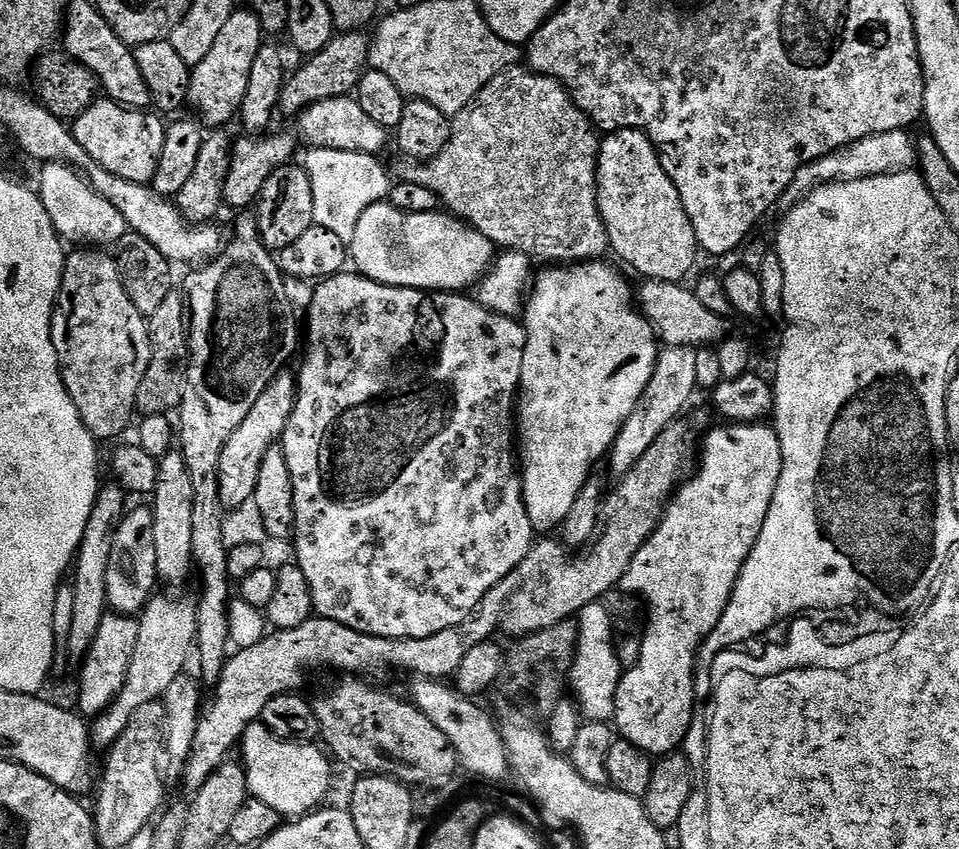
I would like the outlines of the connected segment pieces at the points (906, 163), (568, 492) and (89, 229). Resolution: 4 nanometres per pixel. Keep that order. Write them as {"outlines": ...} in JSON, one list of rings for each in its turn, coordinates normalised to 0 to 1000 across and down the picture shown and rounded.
{"outlines":[[[[943,153],[911,158],[845,191],[836,200],[832,200],[828,214],[818,225],[816,239],[822,243],[828,241],[859,217],[873,217],[876,212],[902,212],[912,207],[929,207],[931,203],[954,199],[956,197],[955,165],[947,159],[948,157]]],[[[601,309],[595,313],[571,313],[567,322],[554,331],[553,343],[544,364],[544,380],[548,393],[548,412],[544,422],[544,441],[540,463],[540,551],[544,557],[546,571],[546,595],[553,605],[556,623],[563,629],[571,629],[575,622],[583,623],[587,618],[590,605],[594,605],[594,596],[599,596],[599,587],[613,567],[617,551],[626,541],[635,536],[642,512],[648,502],[657,492],[663,481],[665,469],[669,469],[669,459],[674,459],[674,450],[682,441],[684,424],[690,410],[684,398],[684,390],[678,384],[675,375],[665,366],[661,357],[661,339],[658,339],[636,312],[631,309]]],[[[47,193],[41,200],[40,230],[64,283],[75,290],[120,290],[136,272],[131,257],[127,257],[127,252],[123,252],[111,233],[103,231],[78,198],[70,198],[67,193]]]]}

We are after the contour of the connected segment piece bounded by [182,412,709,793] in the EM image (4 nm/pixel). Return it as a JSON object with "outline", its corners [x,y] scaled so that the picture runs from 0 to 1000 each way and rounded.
{"outline":[[[734,485],[719,490],[697,499],[694,506],[686,511],[686,521],[682,521],[682,525],[665,539],[661,554],[641,567],[642,576],[639,580],[637,576],[627,592],[624,625],[612,644],[597,654],[583,635],[560,635],[544,663],[531,678],[523,681],[523,686],[519,686],[507,704],[503,704],[495,723],[486,728],[486,733],[478,733],[478,737],[469,737],[469,742],[448,747],[448,751],[408,754],[377,747],[373,742],[365,742],[365,737],[357,737],[357,733],[344,733],[330,726],[315,733],[315,737],[307,737],[307,742],[285,743],[265,761],[243,767],[223,807],[222,815],[225,816],[218,824],[216,821],[205,850],[200,888],[190,915],[195,932],[205,933],[211,921],[215,921],[215,916],[219,916],[219,912],[239,894],[238,885],[249,878],[250,868],[260,854],[270,849],[282,822],[313,813],[321,792],[347,787],[355,792],[350,794],[389,799],[413,790],[426,792],[430,799],[463,803],[474,797],[478,784],[482,784],[482,775],[486,775],[494,761],[503,761],[514,753],[520,740],[533,751],[552,749],[561,742],[582,737],[582,733],[587,730],[601,728],[609,714],[629,708],[630,701],[637,693],[641,694],[653,671],[657,671],[661,653],[665,653],[678,629],[682,629],[697,590],[727,545],[728,519],[739,503],[738,490]]]}

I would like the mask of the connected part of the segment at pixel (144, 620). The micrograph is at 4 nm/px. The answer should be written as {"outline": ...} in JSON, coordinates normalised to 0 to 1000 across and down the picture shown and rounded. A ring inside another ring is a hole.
{"outline":[[[160,701],[144,729],[144,757],[140,761],[140,775],[136,775],[136,789],[129,800],[123,822],[94,853],[94,866],[101,882],[112,883],[136,853],[145,833],[166,826],[176,812],[177,803],[196,786],[204,757],[204,707],[196,702]]]}

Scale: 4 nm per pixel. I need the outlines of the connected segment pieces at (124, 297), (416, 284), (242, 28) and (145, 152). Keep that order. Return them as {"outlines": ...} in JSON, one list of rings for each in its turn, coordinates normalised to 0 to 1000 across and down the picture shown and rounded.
{"outlines":[[[[75,294],[70,298],[60,357],[54,364],[54,402],[67,453],[73,469],[77,469],[77,478],[81,478],[90,506],[104,521],[117,518],[132,506],[142,485],[144,455],[148,455],[148,445],[152,445],[152,431],[156,431],[154,378],[144,370],[140,356],[136,356],[136,346],[131,346],[123,323],[120,300],[113,298],[112,302],[108,297],[112,296]]],[[[408,238],[391,240],[377,252],[373,260],[373,271],[369,271],[369,280],[365,289],[365,306],[370,319],[395,335],[406,335],[416,339],[437,339],[443,344],[479,344],[499,336],[515,305],[515,289],[496,270],[477,259],[474,254],[463,247],[445,250],[444,252],[428,252],[410,243]]],[[[248,12],[236,26],[219,64],[215,64],[215,68],[200,80],[196,122],[205,132],[203,135],[210,147],[229,153],[249,138],[257,100],[261,98],[261,78],[265,78],[265,68],[276,47],[277,39],[269,21],[261,13]]],[[[101,115],[81,140],[74,143],[73,150],[81,172],[102,191],[111,196],[115,205],[131,210],[131,214],[157,218],[169,183],[173,146],[166,135],[145,127],[131,127],[112,115]]]]}

